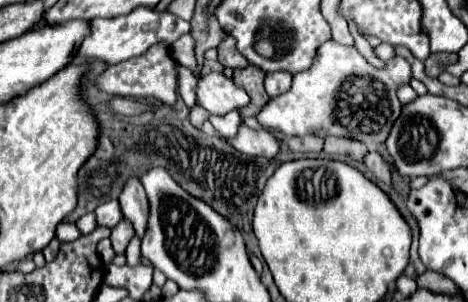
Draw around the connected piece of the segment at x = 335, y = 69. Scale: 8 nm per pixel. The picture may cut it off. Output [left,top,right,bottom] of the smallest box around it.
[256,41,412,145]

